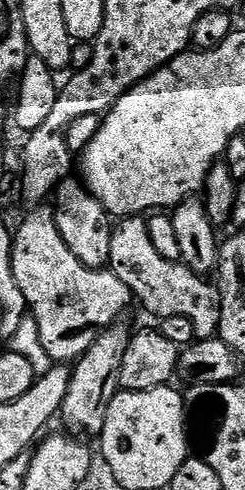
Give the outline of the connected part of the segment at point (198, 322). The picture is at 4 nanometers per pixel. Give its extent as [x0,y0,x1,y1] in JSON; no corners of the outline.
[108,217,220,339]

